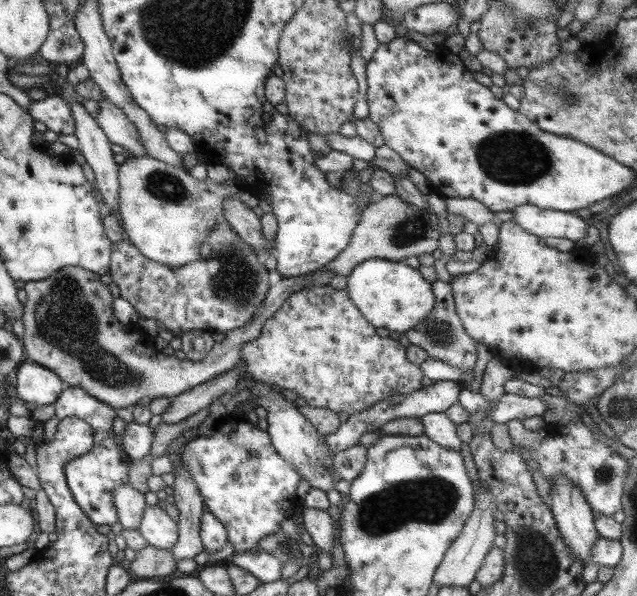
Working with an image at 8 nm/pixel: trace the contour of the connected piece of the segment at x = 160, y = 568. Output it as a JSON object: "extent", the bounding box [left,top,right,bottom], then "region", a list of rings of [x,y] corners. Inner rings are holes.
{"extent":[129,544,176,579],"region":[[[147,544],[135,553],[135,559],[129,563],[129,566],[129,571],[138,579],[165,577],[176,570],[176,562],[170,551],[154,549]]]}

